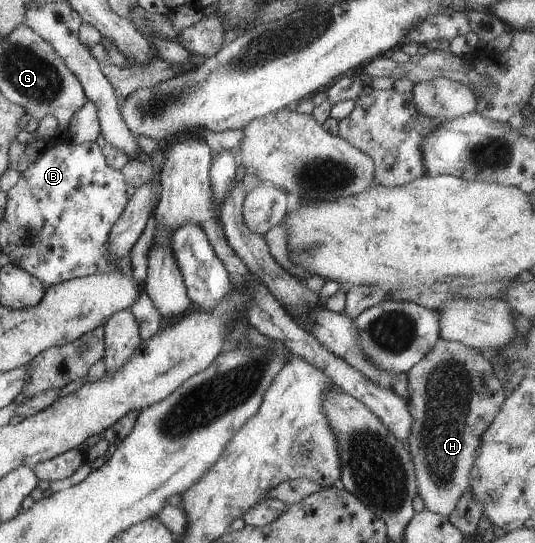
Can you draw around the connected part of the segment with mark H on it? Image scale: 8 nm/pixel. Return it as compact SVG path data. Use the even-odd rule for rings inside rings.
M439 338L431 352L406 374L411 394L407 401L408 412L411 412L411 417L415 420L409 434L408 450L416 471L418 496L425 503L426 510L449 517L461 494L470 489L471 470L481 446L480 437L494 422L508 395L503 390L504 382L497 378L494 366L483 353L443 338Z

